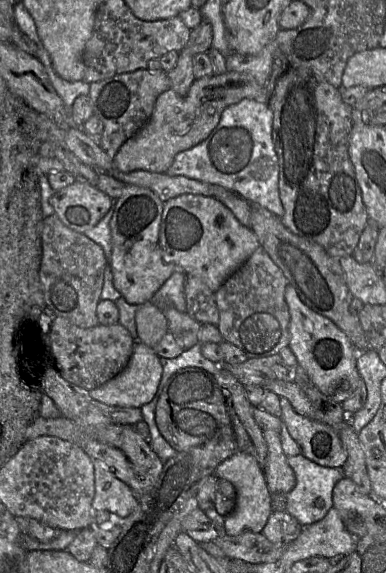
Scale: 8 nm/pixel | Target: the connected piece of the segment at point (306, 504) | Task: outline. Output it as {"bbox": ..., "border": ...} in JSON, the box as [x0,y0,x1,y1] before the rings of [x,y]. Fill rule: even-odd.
{"bbox":[286,454,344,526],"border":[[[302,454],[287,458],[288,464],[295,473],[296,485],[293,490],[286,494],[286,511],[295,517],[303,526],[320,521],[333,507],[333,488],[344,477],[342,469],[318,465],[305,458]]]}

